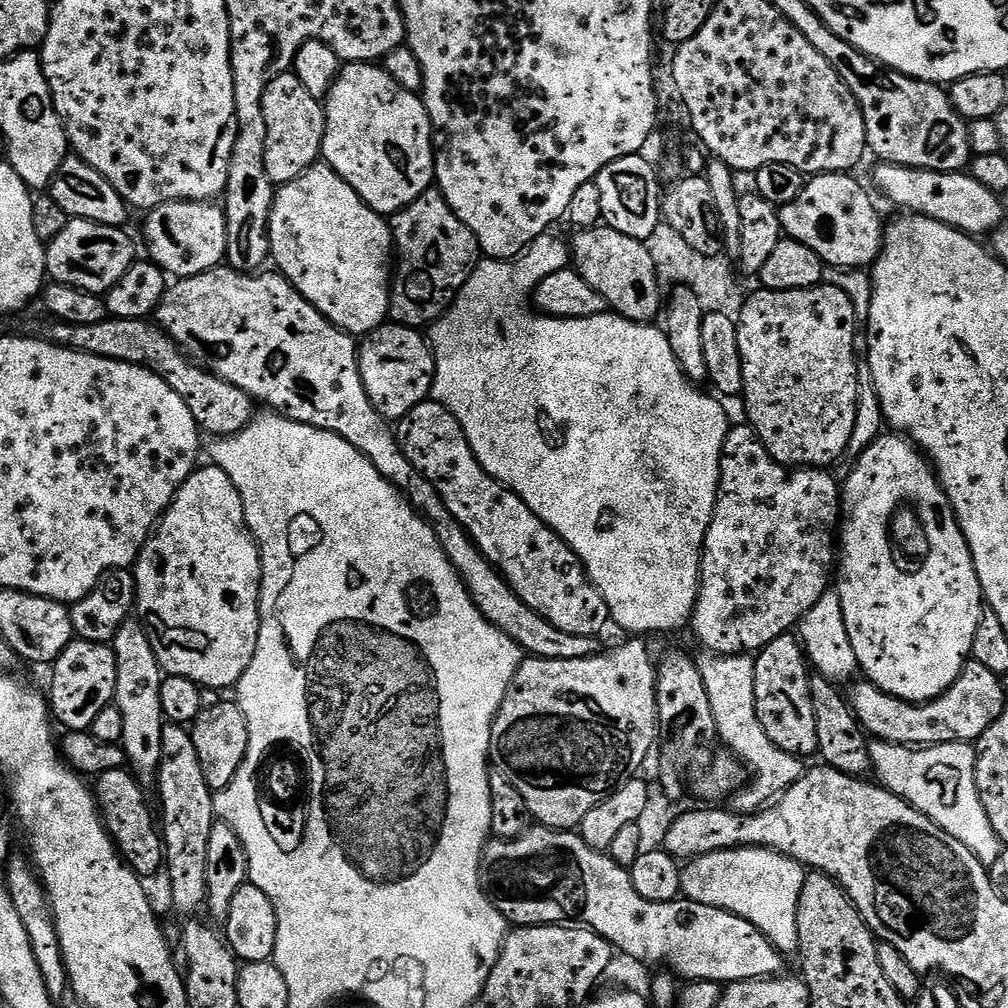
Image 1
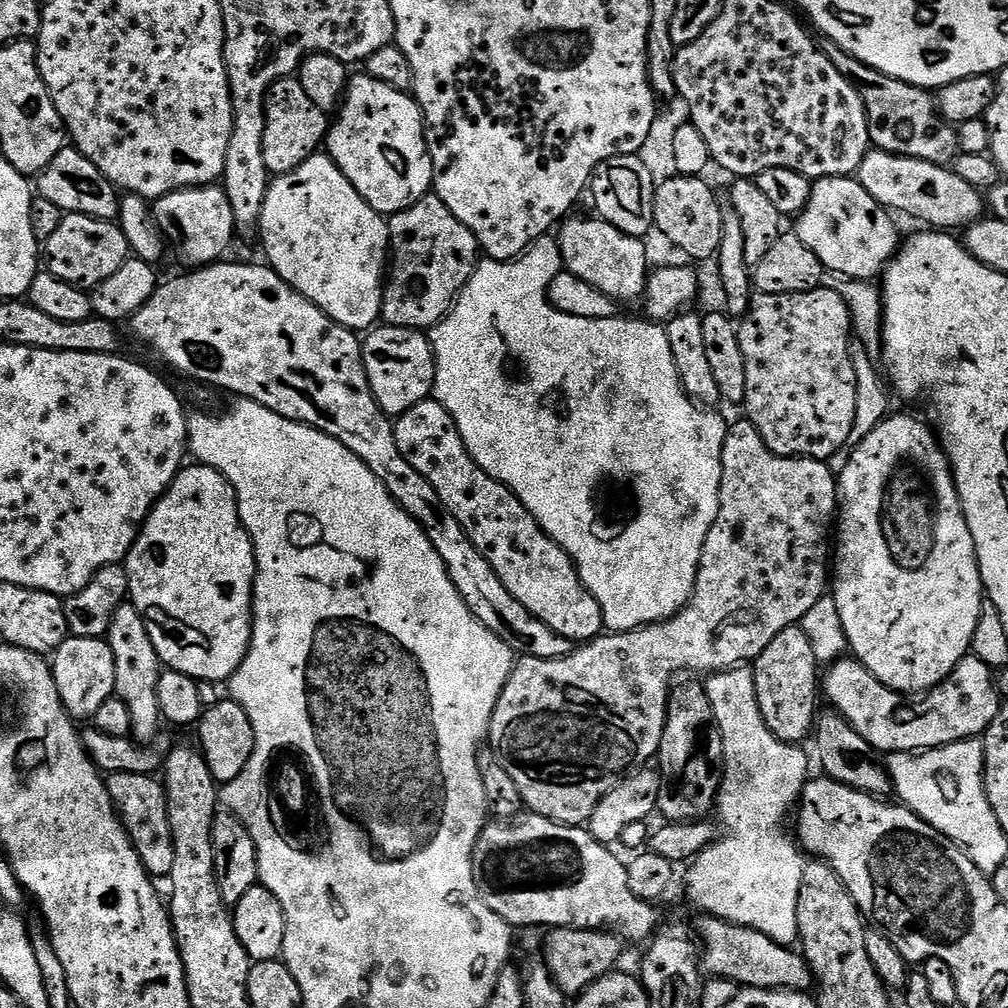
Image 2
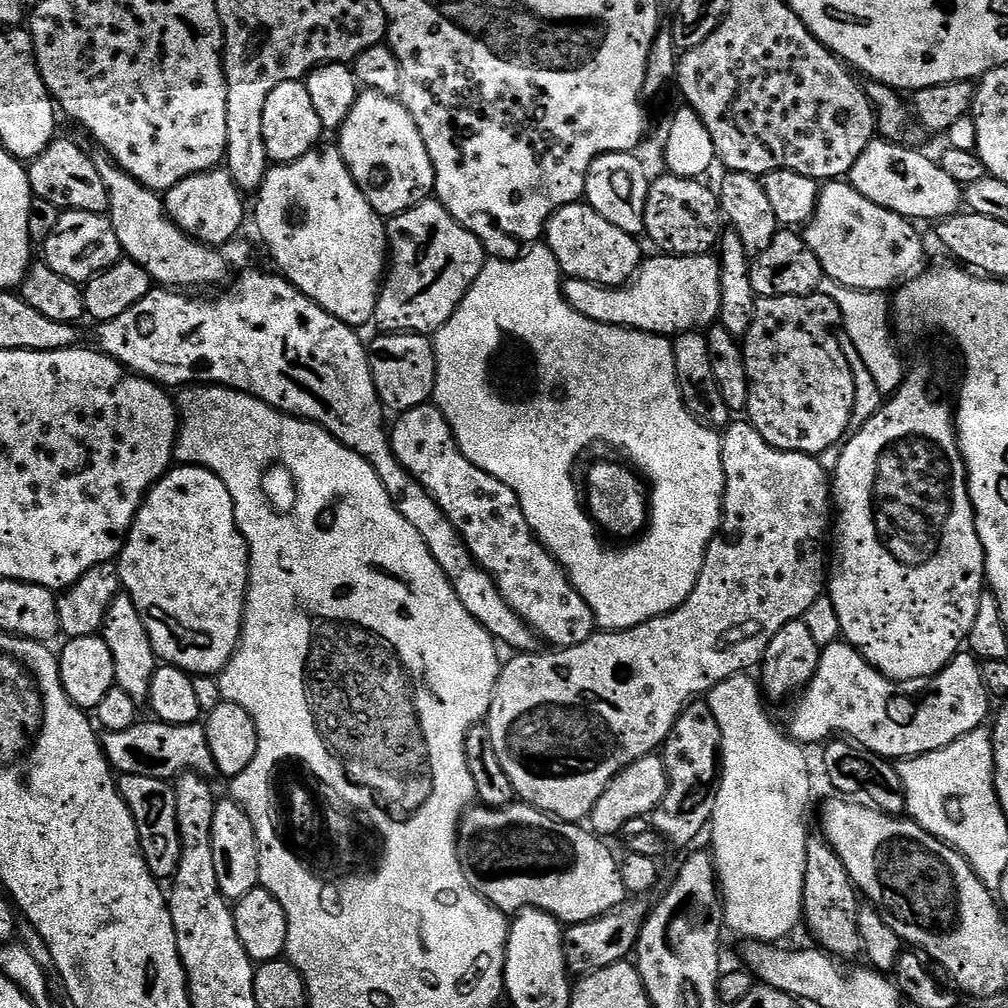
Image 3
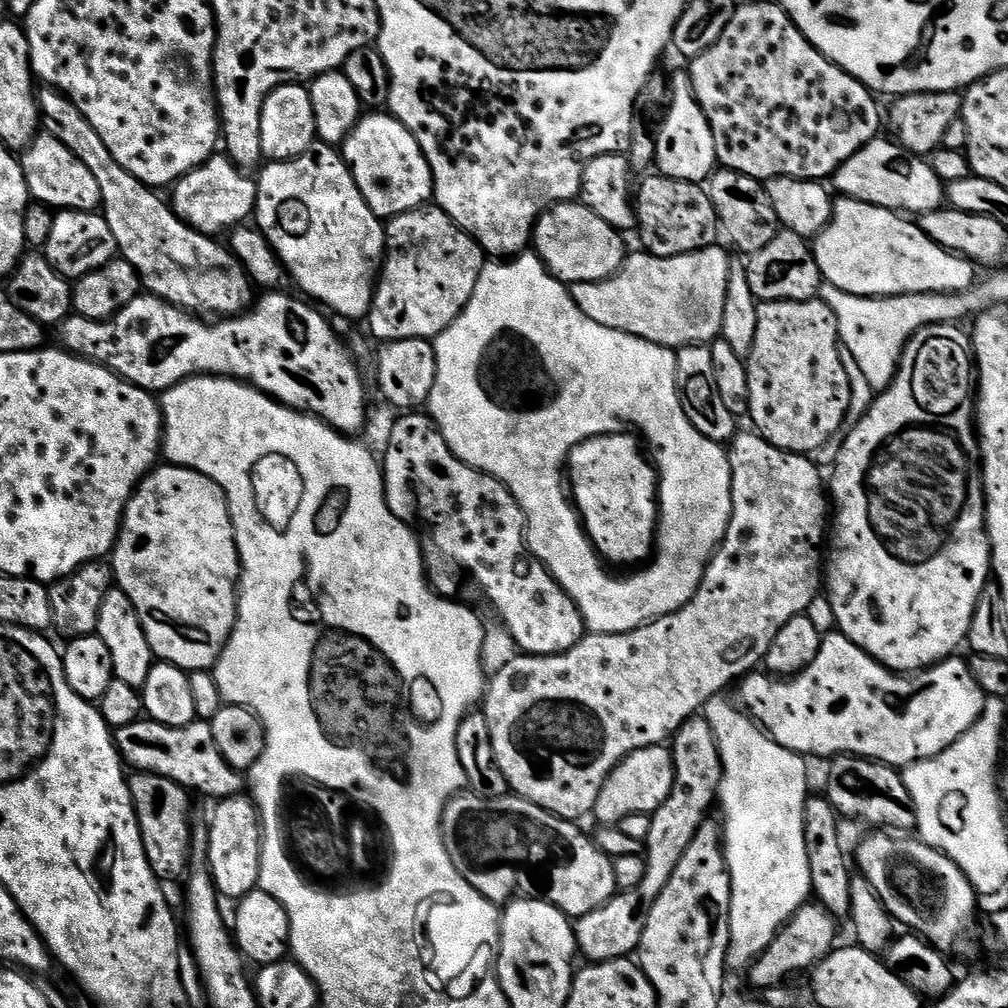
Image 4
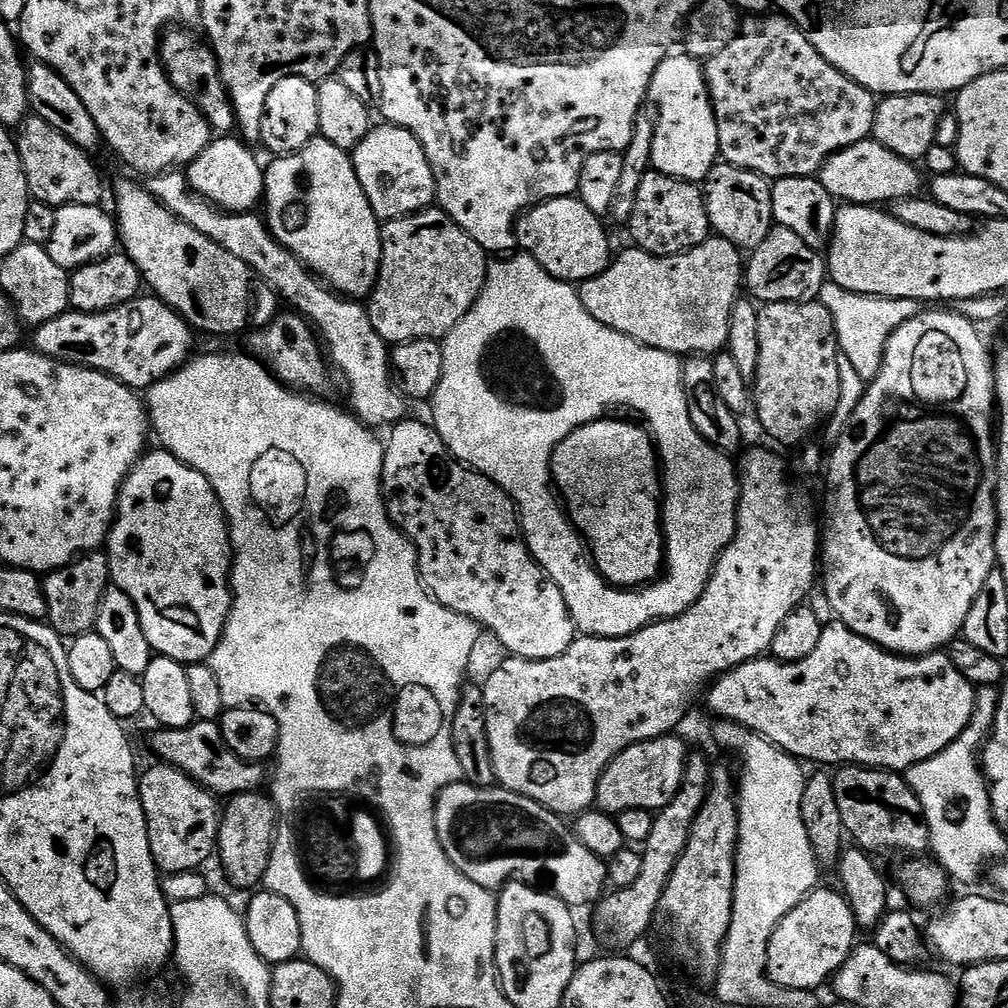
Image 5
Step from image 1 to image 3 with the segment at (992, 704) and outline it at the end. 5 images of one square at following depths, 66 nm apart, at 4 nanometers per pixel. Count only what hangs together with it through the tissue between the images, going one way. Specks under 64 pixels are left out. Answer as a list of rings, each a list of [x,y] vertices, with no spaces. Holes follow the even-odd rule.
[[[847,642],[827,645],[821,651],[820,665],[814,678],[795,701],[796,709],[792,712],[792,721],[789,722],[787,731],[791,739],[804,746],[820,743],[823,745],[833,738],[847,738],[874,755],[883,756],[889,762],[937,752],[956,740],[961,740],[974,729],[985,727],[987,720],[984,719],[988,716],[990,697],[982,682],[980,665],[981,661],[977,660],[971,651],[961,650],[938,675],[917,686],[912,682],[887,680],[873,664],[866,662],[866,658],[860,655],[857,648]]]

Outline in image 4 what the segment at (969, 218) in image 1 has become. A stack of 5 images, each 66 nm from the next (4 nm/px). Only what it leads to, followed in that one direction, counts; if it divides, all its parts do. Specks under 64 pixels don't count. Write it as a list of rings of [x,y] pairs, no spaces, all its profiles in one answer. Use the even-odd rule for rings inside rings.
[[[877,138],[858,150],[854,158],[842,165],[834,177],[835,191],[841,197],[888,208],[901,214],[919,214],[938,210],[946,200],[946,186],[934,174],[925,157],[901,148],[895,139]]]

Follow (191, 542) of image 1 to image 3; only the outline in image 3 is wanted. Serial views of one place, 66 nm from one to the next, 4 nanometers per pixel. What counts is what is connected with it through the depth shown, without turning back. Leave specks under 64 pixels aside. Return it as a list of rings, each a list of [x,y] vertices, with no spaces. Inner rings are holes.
[[[195,466],[169,468],[168,473],[144,497],[132,528],[128,531],[128,539],[124,541],[124,549],[119,554],[118,567],[123,591],[134,602],[134,606],[138,606],[138,614],[146,626],[146,634],[150,634],[150,642],[156,655],[165,665],[181,668],[182,671],[196,676],[215,677],[224,671],[224,667],[230,663],[239,648],[240,634],[244,631],[244,602],[248,598],[248,543],[244,541],[236,521],[234,498],[230,498],[230,490],[226,490],[226,482],[222,482],[222,478],[218,478],[210,470]]]

